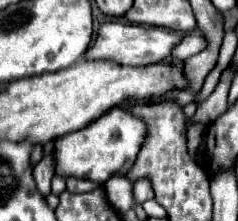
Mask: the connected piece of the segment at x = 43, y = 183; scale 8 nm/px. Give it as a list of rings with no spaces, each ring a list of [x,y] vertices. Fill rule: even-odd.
[[[49,144],[47,150],[45,150],[43,160],[33,170],[33,176],[35,176],[35,182],[37,182],[37,190],[43,196],[47,196],[51,192],[51,178],[53,178],[53,174],[55,174],[55,150]]]

